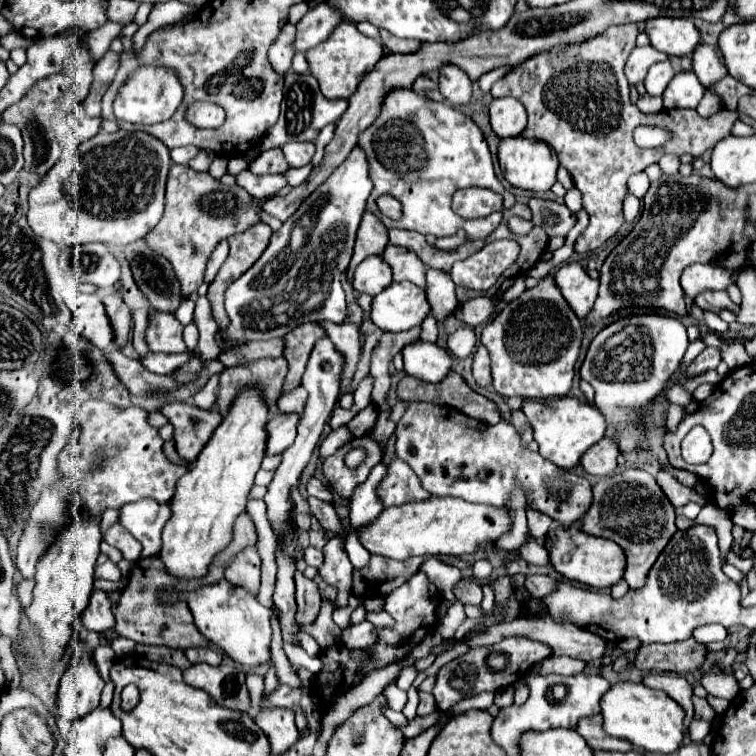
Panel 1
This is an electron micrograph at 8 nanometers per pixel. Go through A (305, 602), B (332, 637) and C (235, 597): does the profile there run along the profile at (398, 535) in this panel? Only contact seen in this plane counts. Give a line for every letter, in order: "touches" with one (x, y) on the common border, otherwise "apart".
A: apart
B: apart
C: apart

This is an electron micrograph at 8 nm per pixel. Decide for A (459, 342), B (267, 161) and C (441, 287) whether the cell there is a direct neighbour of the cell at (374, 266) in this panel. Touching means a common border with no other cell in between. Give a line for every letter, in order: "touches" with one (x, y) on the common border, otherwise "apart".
A: apart
B: apart
C: apart

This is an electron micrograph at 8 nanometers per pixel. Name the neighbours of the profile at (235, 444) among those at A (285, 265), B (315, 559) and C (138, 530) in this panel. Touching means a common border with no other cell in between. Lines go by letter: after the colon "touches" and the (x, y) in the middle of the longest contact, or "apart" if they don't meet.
A: apart
B: apart
C: touches (162, 529)

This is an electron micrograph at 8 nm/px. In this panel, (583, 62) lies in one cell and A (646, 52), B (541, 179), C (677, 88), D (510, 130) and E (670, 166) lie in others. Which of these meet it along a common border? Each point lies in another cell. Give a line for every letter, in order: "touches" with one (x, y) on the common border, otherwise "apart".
A: touches (624, 67)
B: touches (546, 144)
C: touches (682, 107)
D: touches (522, 106)
E: touches (665, 154)

